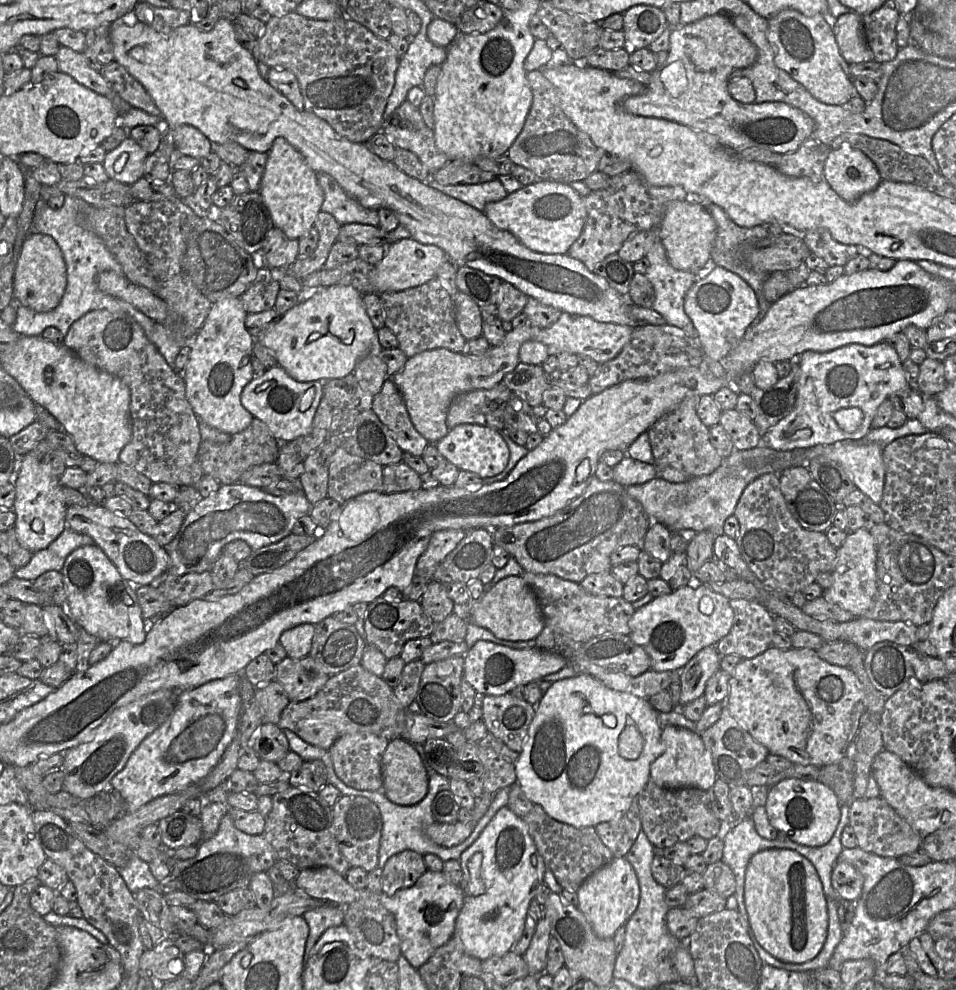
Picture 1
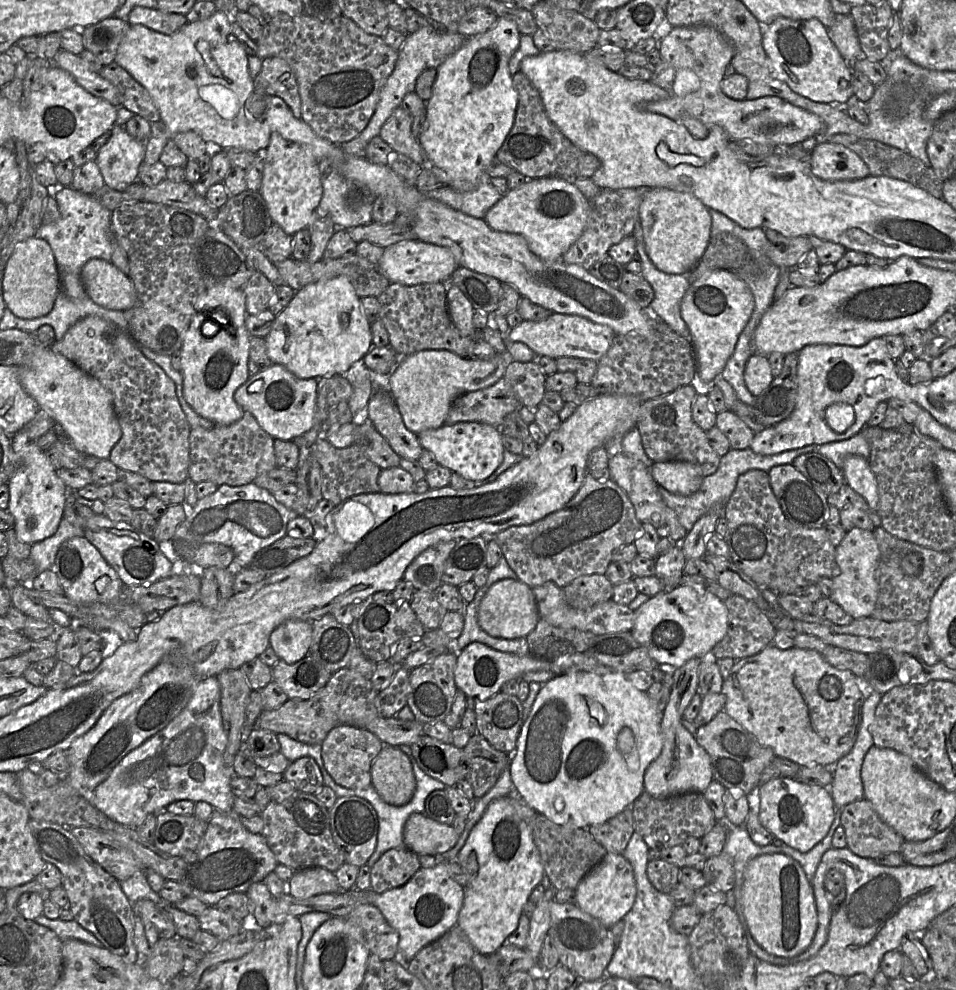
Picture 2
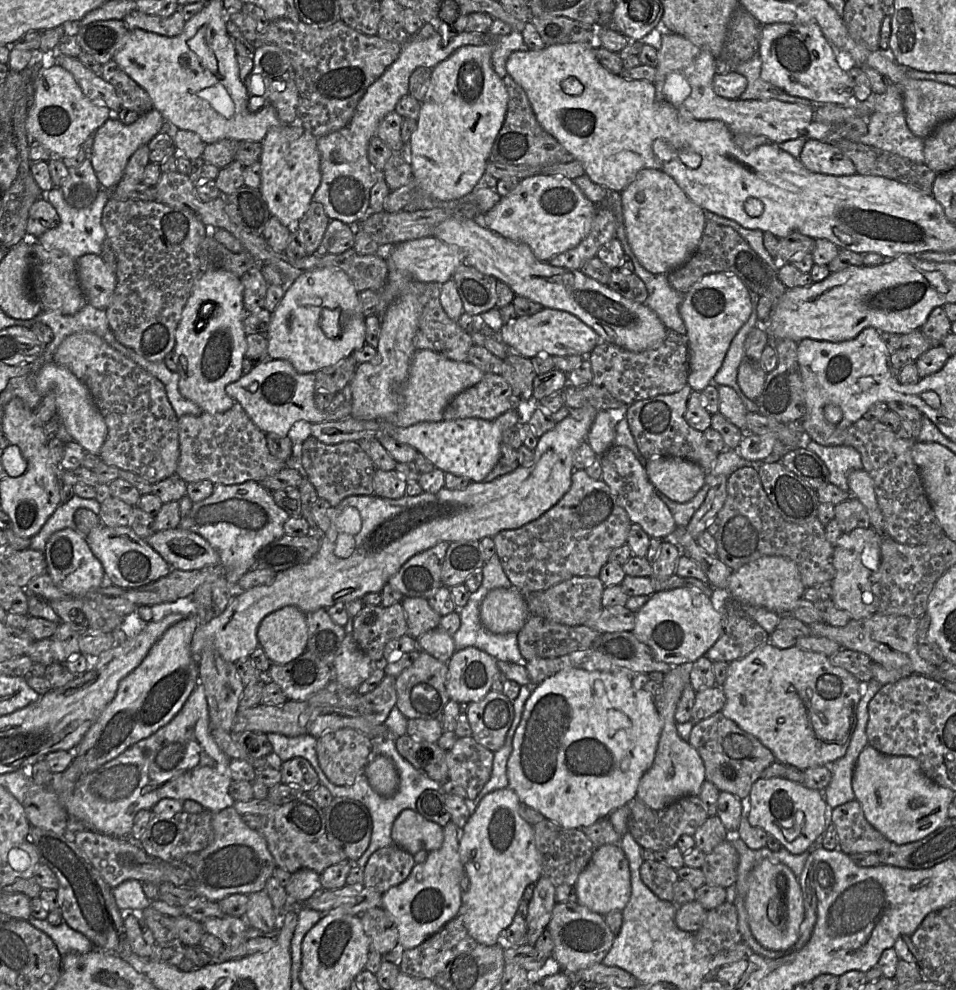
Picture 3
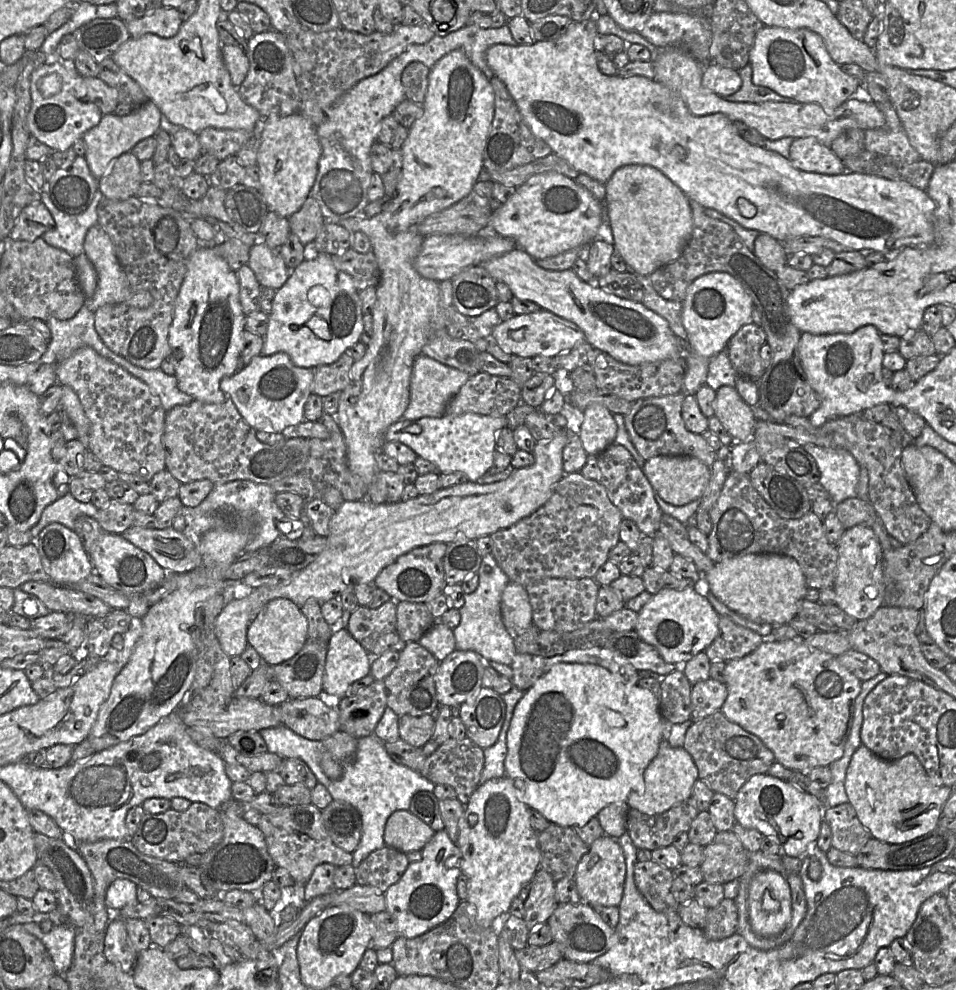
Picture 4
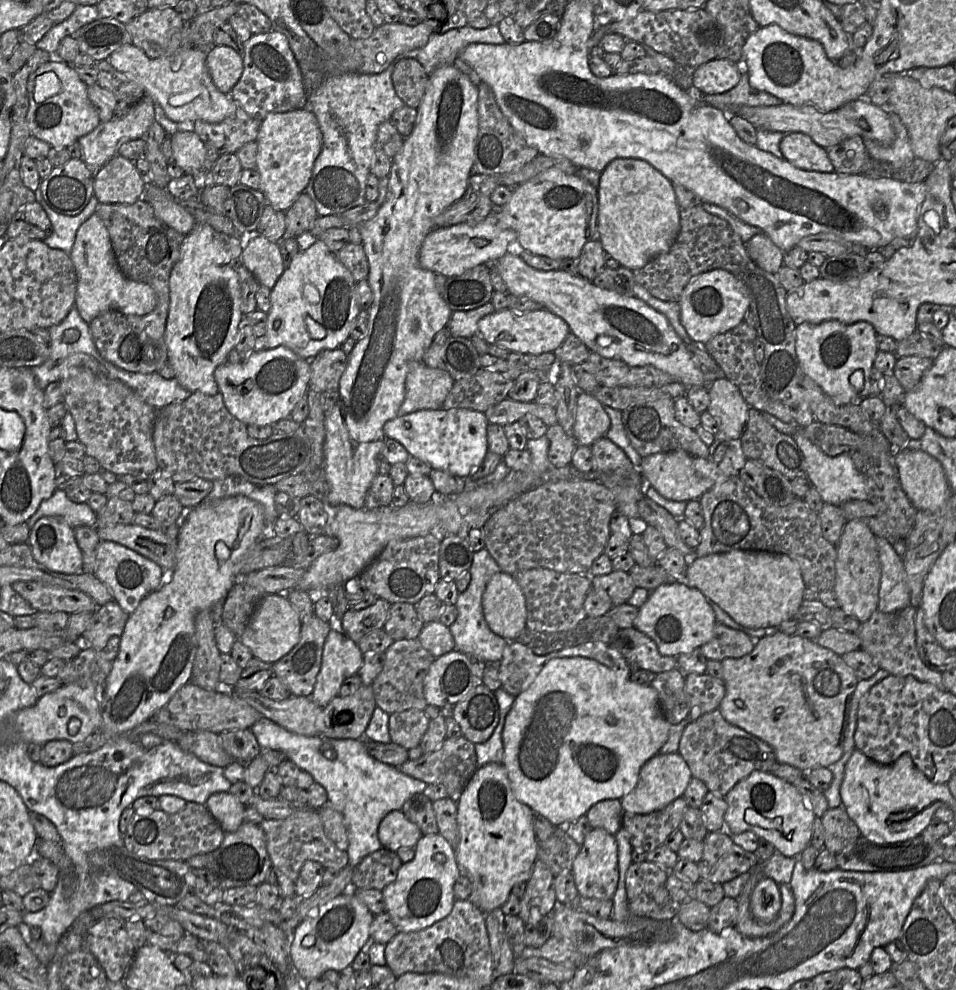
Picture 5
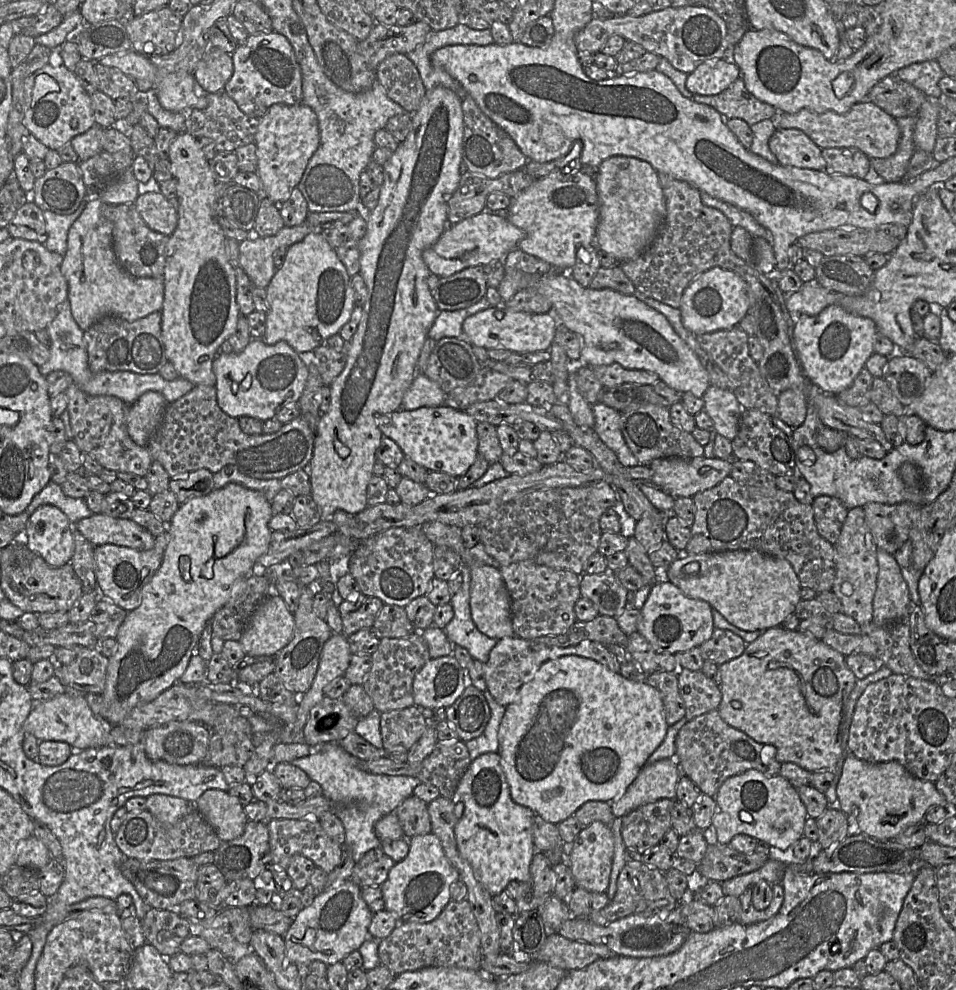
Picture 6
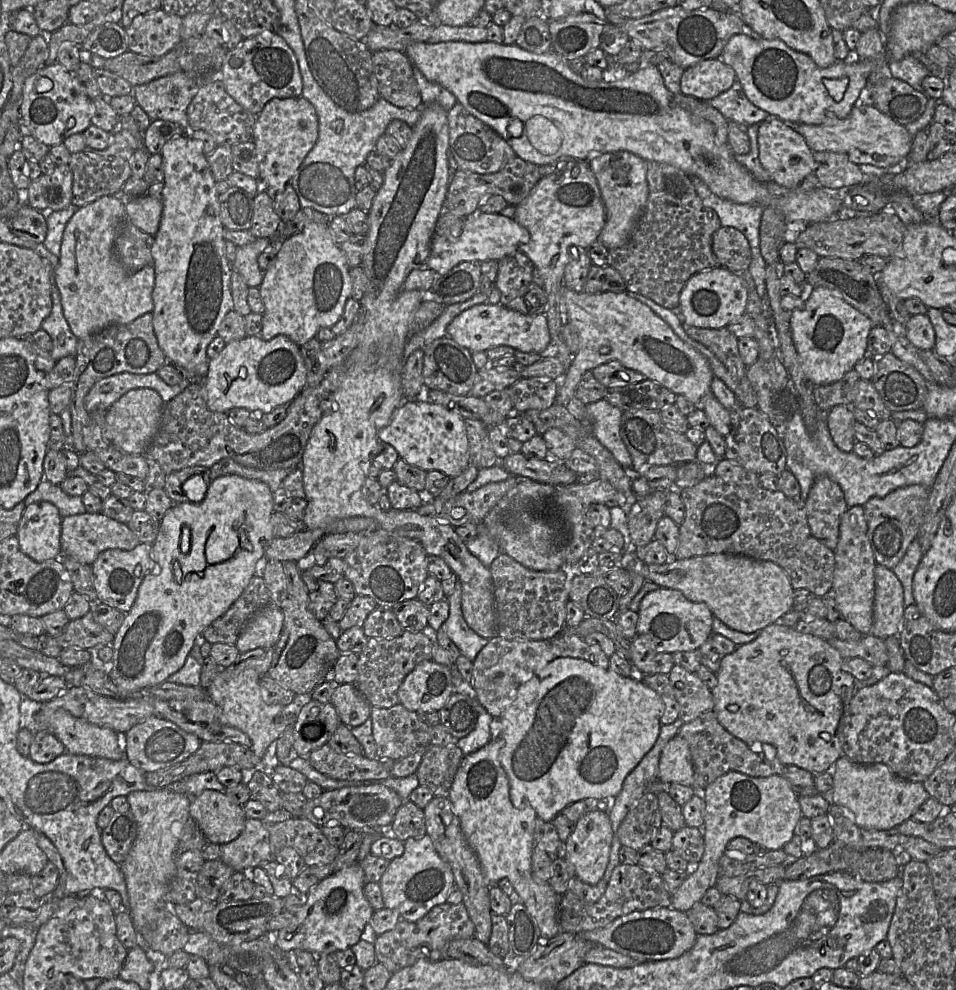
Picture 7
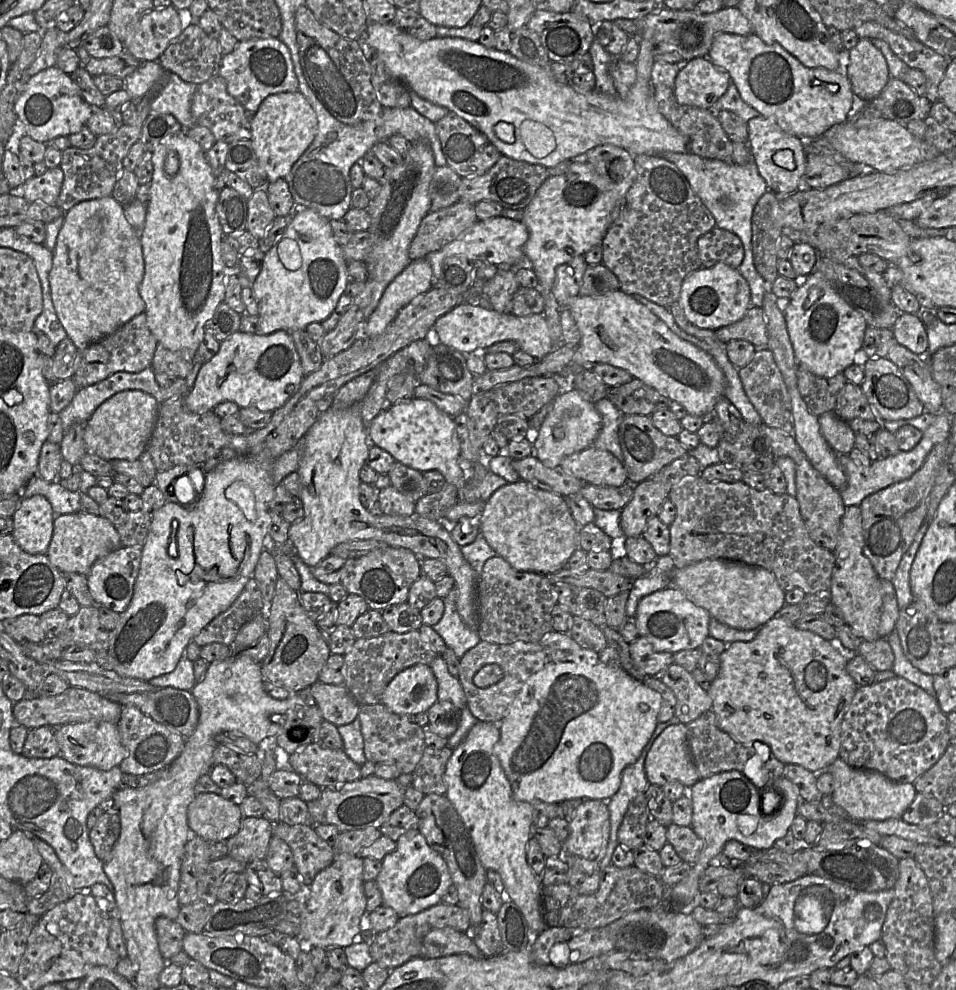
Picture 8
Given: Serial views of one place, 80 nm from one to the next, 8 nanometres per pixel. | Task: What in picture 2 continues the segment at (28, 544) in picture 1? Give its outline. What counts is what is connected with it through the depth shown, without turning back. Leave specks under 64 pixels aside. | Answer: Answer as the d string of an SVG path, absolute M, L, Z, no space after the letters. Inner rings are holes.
M18 431L11 437L10 462L12 475L9 486L9 505L7 511L15 520L14 530L21 542L31 546L54 535L64 518L64 509L70 490L57 475L46 454L31 441L24 432Z

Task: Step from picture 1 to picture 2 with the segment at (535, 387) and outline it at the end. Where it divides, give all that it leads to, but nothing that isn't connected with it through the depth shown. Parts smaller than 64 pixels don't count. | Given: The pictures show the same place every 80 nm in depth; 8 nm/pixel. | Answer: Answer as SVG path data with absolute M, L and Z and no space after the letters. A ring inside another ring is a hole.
M535 361L511 362L503 376L511 385L520 404L528 408L537 408L547 392L546 376Z

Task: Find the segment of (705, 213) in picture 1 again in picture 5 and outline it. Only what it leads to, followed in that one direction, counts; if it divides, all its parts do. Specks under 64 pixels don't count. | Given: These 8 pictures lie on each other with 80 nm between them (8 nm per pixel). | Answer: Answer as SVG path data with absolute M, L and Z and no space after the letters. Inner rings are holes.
M616 158L601 172L598 195L597 240L604 251L630 270L644 267L659 254L668 252L680 230L679 208L672 182L642 159Z

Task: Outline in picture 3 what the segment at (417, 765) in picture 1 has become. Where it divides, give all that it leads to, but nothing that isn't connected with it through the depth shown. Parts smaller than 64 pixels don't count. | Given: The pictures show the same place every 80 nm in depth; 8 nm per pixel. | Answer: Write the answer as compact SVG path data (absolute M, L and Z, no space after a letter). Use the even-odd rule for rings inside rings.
M372 756L365 775L370 786L381 796L392 797L398 791L399 775L394 762L387 756Z

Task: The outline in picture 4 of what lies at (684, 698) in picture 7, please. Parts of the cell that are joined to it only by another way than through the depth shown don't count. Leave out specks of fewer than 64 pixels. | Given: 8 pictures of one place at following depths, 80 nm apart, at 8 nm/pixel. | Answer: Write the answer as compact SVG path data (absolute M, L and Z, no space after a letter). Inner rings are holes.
M709 678L692 685L691 715L692 723L698 722L713 713L720 711L727 698L727 687L724 683Z

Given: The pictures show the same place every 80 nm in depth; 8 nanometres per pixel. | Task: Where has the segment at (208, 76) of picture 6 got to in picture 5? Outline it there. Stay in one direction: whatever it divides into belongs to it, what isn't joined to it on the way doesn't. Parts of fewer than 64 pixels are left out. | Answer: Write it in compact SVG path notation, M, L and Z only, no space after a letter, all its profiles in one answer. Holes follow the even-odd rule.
M214 46L206 58L212 81L219 91L229 94L243 73L243 57L228 46Z

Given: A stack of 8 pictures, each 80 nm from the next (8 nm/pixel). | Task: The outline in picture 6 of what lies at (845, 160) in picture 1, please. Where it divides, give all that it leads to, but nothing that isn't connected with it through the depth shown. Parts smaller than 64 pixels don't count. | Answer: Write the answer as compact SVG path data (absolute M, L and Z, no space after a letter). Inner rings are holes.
M777 128L769 139L769 149L783 166L825 171L822 149L799 129Z

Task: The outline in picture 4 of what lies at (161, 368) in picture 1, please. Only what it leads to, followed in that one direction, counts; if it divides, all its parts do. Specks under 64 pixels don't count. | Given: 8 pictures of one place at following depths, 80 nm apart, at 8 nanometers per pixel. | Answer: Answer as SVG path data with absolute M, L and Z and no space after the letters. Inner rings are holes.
M90 347L77 350L60 363L57 368L57 383L71 387L78 395L90 421L87 451L95 454L104 466L111 467L117 472L137 475L147 483L156 473L166 469L166 454L162 443L166 410L160 398L150 391L146 383Z

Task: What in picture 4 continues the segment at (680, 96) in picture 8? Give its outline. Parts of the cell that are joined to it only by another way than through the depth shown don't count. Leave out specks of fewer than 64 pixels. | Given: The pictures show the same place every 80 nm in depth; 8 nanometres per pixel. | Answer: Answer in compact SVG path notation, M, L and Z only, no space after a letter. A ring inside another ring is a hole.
M709 63L704 64L702 85L718 96L727 97L740 89L742 79L736 70Z

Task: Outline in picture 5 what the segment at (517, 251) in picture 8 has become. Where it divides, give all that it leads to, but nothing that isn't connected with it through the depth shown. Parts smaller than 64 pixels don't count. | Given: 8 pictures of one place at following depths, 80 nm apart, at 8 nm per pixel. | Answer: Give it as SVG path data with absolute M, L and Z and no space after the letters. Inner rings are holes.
M491 213L477 224L461 223L434 228L421 245L419 264L421 268L435 274L453 277L480 264L493 264L507 252L510 252L513 246L517 246L516 232L500 227L497 216Z

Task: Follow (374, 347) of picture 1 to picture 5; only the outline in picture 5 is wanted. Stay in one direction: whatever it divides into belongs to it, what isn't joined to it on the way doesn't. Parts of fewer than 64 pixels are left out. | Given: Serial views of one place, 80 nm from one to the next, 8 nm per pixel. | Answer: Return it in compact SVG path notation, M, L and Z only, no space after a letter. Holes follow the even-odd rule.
M316 239L316 241L310 247L308 247L304 251L299 251L293 257L290 265L284 270L283 274L280 276L275 286L271 289L271 308L270 311L267 313L267 330L261 340L257 339L255 350L273 349L278 346L285 346L292 350L299 357L310 361L321 351L339 348L350 337L350 332L356 321L358 313L360 312L355 296L355 284L356 282L353 280L351 273L344 265L339 262L336 255L331 252L321 240Z

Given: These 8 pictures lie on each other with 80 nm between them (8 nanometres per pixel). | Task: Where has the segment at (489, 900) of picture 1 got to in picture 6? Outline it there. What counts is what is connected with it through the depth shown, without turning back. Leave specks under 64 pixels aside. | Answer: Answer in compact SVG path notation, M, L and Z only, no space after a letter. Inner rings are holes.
M498 752L485 753L471 761L452 802L457 815L458 850L491 896L503 892L511 881L529 882L536 852L532 837L535 813L512 800Z

